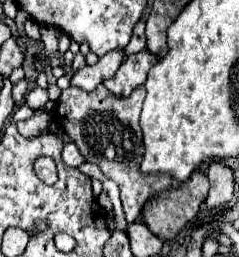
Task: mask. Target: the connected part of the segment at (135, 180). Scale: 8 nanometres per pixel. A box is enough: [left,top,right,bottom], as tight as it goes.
[53,85,171,225]

